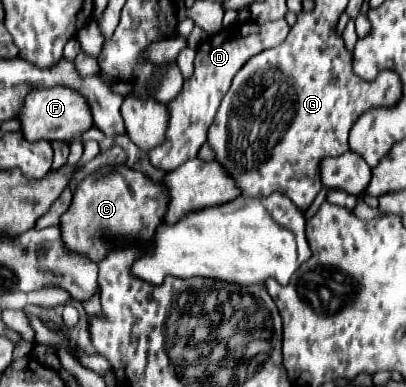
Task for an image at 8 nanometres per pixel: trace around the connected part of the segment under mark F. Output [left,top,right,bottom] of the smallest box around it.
[17,88,93,140]

